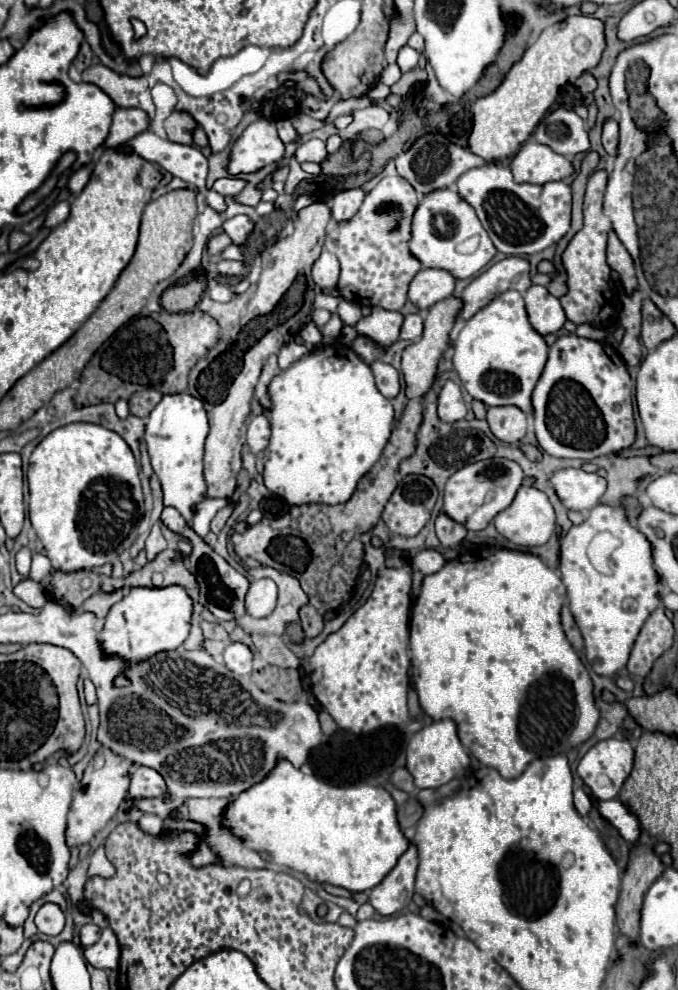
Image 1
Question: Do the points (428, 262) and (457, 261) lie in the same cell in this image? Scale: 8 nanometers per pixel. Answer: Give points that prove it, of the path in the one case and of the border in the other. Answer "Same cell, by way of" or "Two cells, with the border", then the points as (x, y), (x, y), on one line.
Same cell, by way of (442, 257)

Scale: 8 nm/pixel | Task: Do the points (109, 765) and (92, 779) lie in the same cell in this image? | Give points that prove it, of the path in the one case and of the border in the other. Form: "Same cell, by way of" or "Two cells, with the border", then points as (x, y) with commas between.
Same cell, by way of (102, 776)

